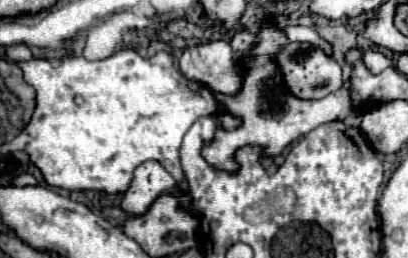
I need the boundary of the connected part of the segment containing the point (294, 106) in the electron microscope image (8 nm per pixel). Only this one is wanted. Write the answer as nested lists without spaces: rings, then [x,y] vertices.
[[[264,16],[258,30],[258,42],[240,56],[240,62],[244,68],[248,68],[248,72],[244,72],[244,88],[240,88],[240,96],[220,96],[220,92],[212,92],[216,100],[220,100],[220,108],[224,108],[224,112],[232,112],[232,116],[240,120],[240,128],[234,130],[224,130],[218,126],[214,140],[202,148],[204,160],[216,170],[238,172],[240,164],[236,162],[236,152],[242,146],[260,146],[262,156],[266,158],[280,156],[290,142],[298,140],[320,124],[344,120],[354,110],[356,104],[350,100],[348,88],[340,88],[332,92],[332,96],[320,100],[300,100],[292,96],[292,92],[284,88],[284,76],[280,76],[280,68],[272,64],[272,56],[276,56],[276,52],[280,52],[286,42],[288,38],[284,30],[276,26],[270,16]]]

